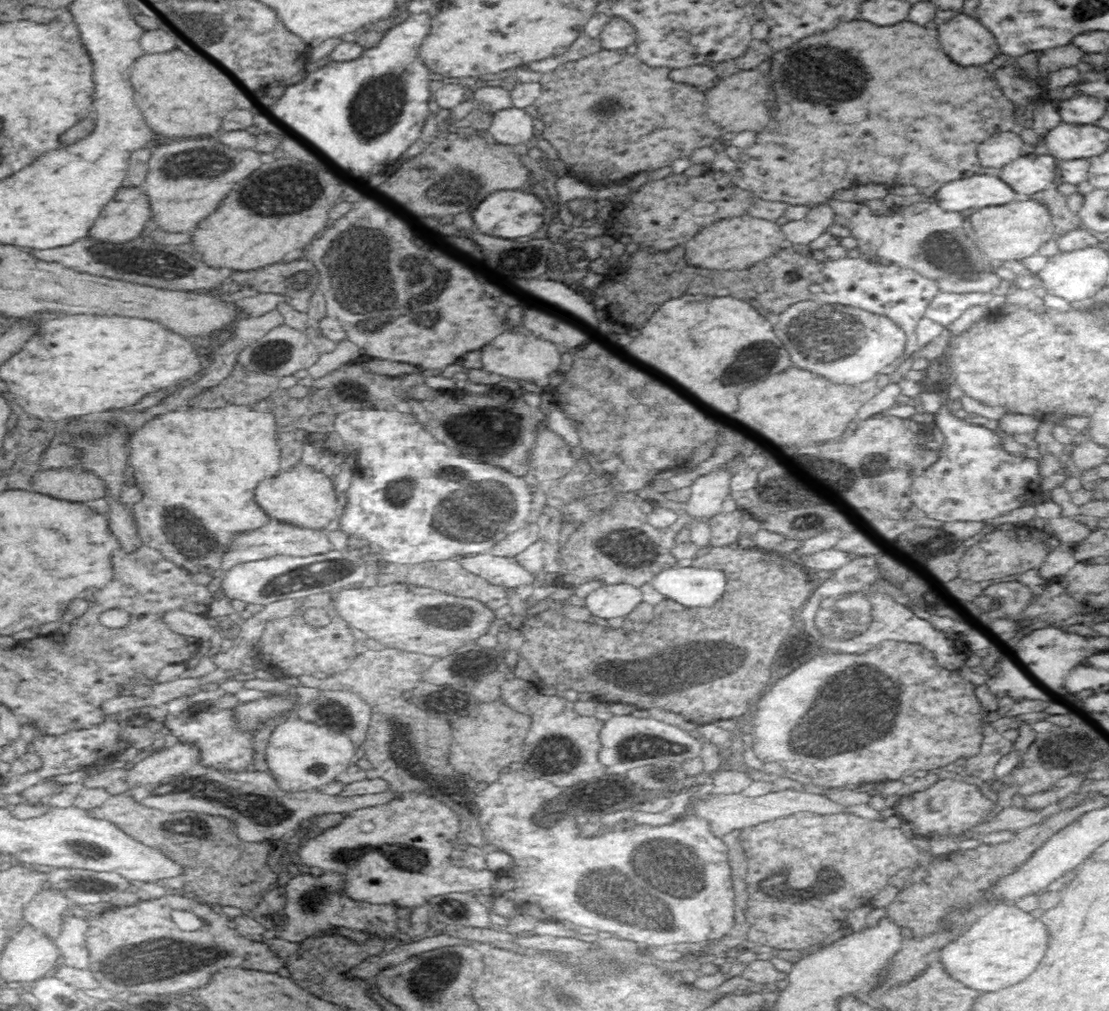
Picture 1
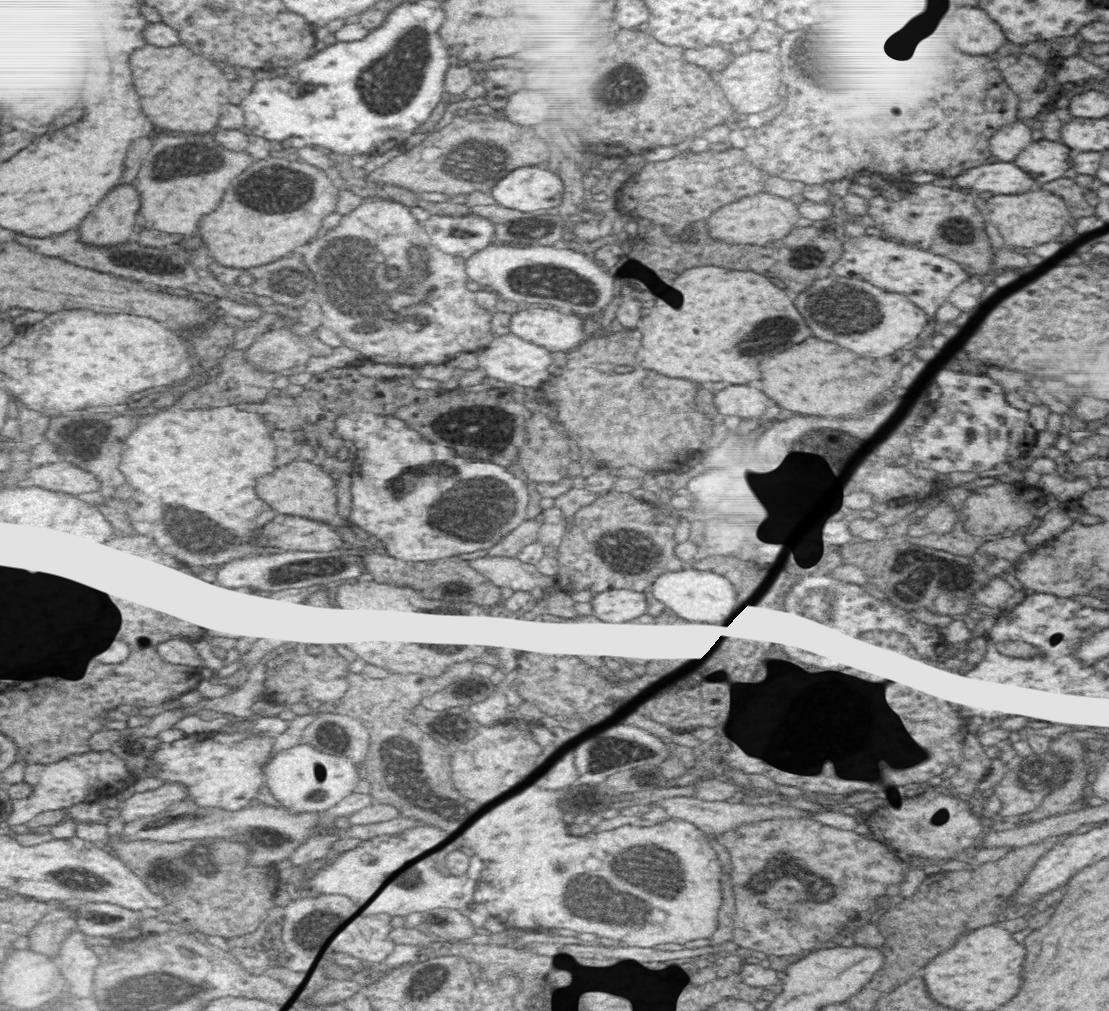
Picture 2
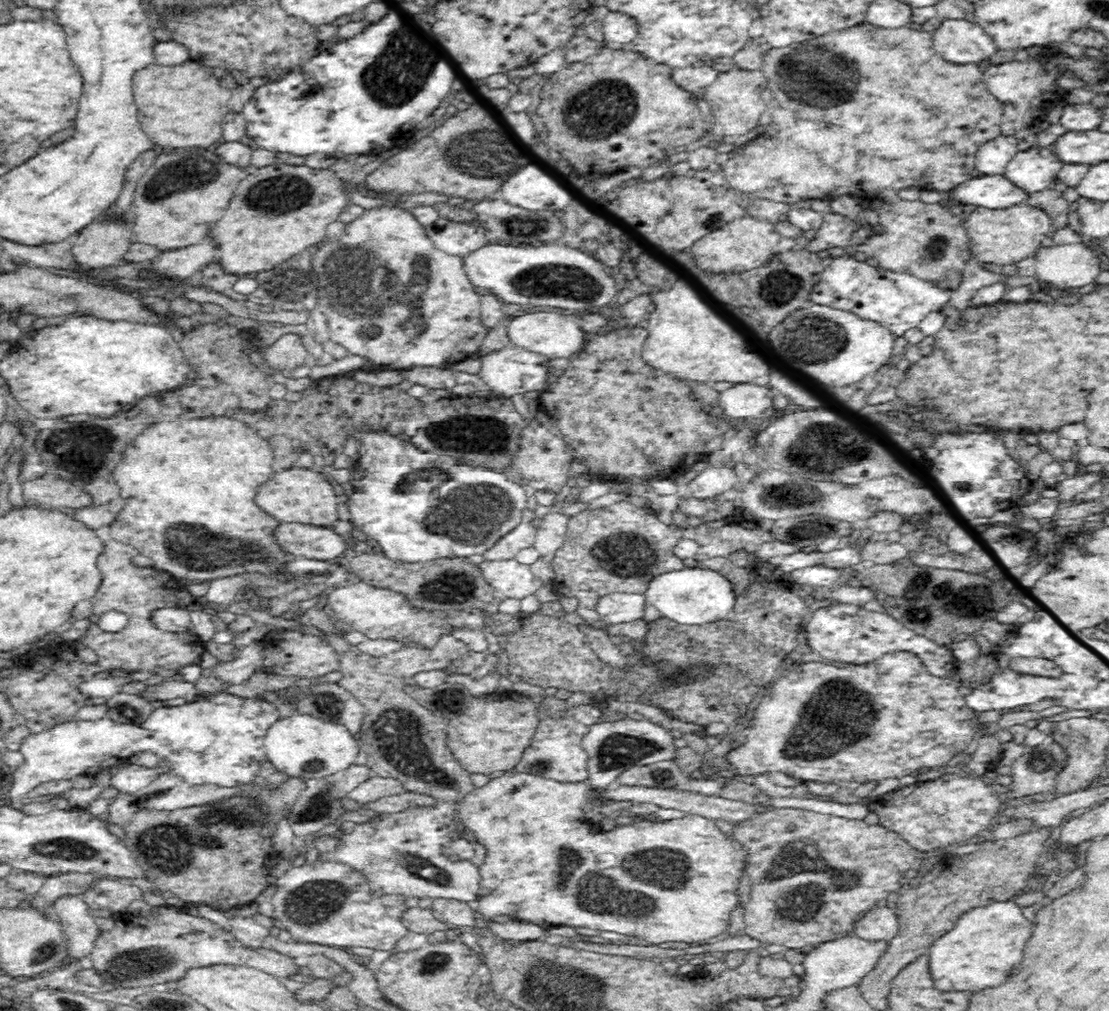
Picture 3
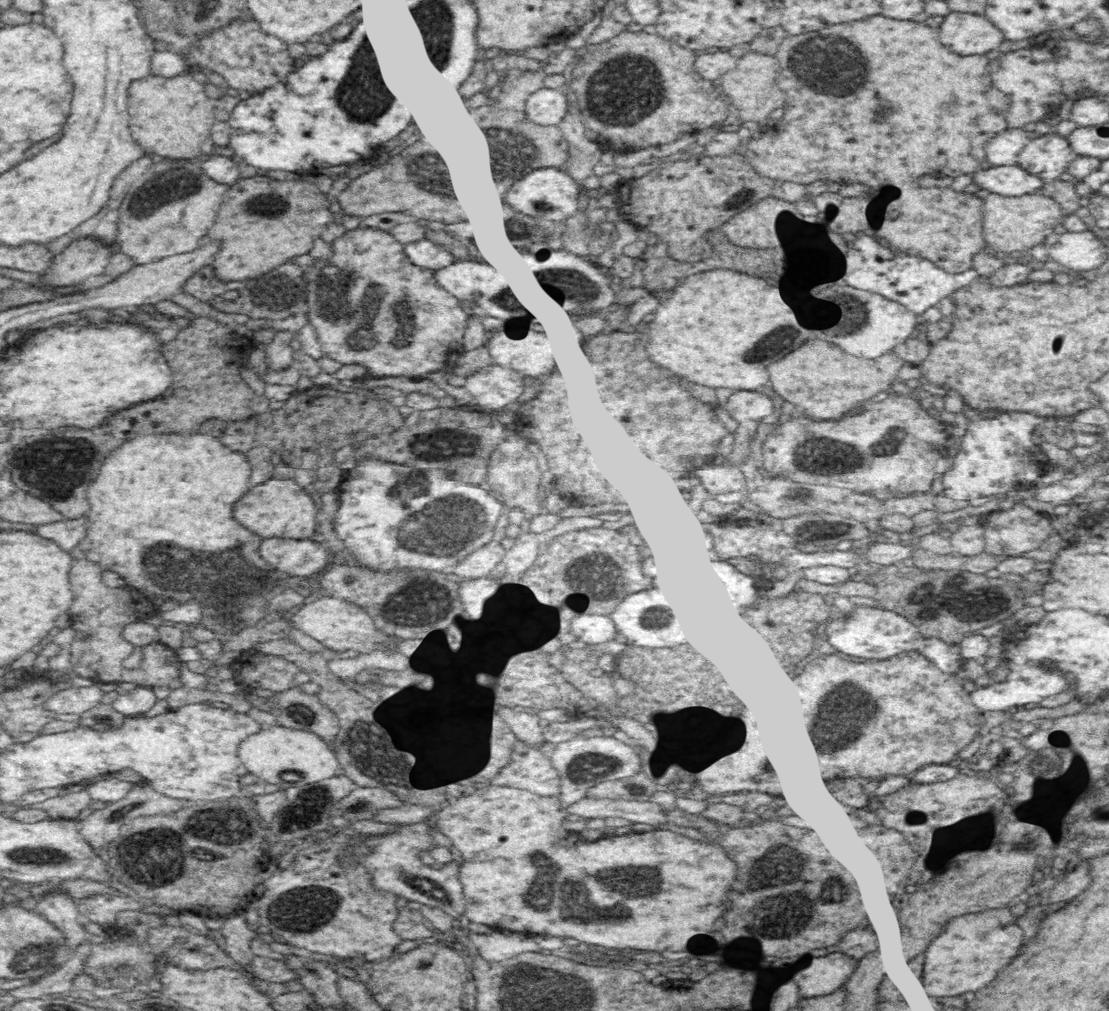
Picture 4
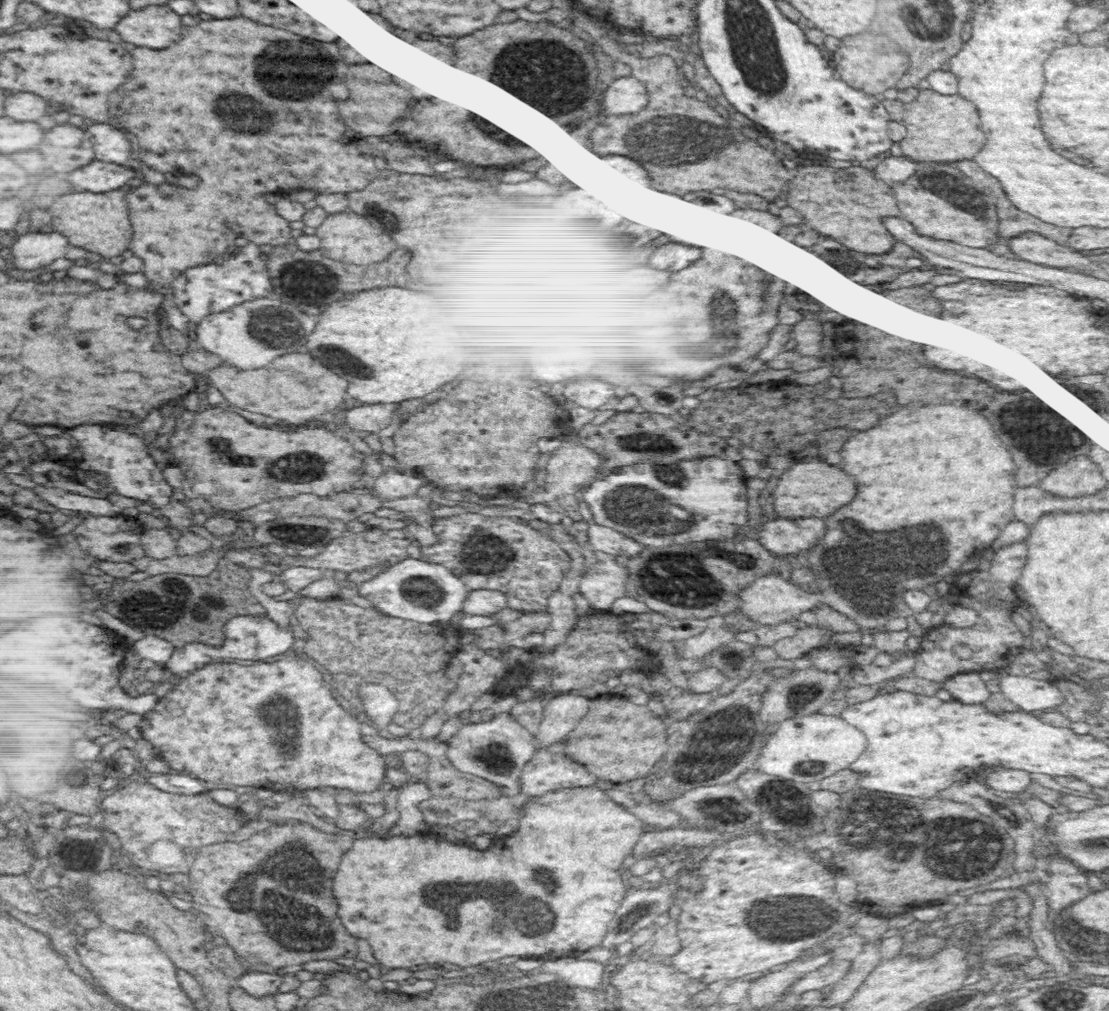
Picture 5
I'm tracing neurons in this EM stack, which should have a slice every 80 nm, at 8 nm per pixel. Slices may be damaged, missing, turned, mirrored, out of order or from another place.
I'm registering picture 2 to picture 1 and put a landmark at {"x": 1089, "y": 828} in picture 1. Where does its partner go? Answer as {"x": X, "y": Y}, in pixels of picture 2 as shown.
{"x": 1076, "y": 853}

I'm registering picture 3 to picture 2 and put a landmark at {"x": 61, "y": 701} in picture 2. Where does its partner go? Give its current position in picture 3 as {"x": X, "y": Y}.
{"x": 63, "y": 669}

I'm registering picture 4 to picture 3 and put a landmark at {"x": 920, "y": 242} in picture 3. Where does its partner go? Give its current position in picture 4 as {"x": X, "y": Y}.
{"x": 937, "y": 227}

